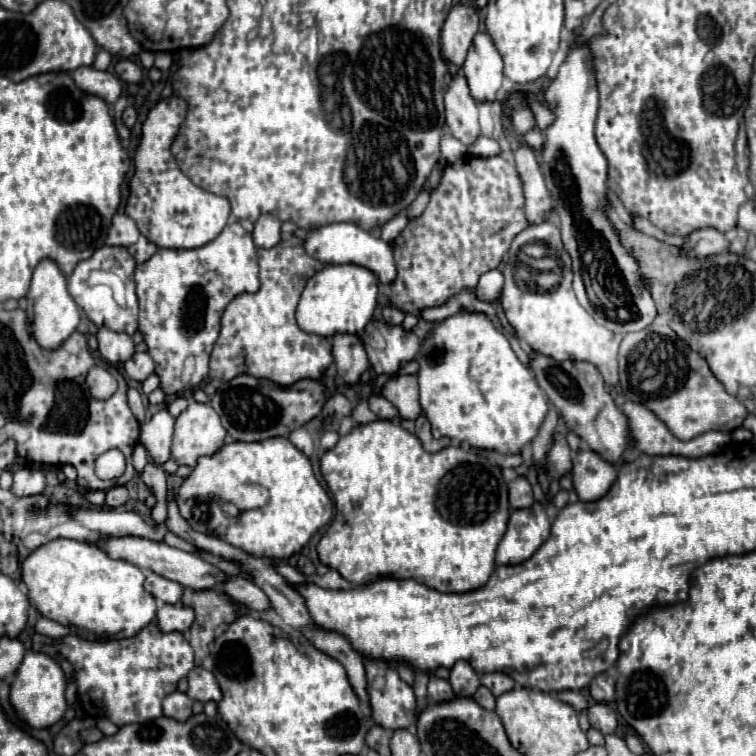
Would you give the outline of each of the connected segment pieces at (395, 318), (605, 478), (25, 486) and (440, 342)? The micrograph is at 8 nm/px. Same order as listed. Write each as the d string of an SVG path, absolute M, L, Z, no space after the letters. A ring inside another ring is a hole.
M389 303L389 305L383 307L383 319L385 319L387 323L391 323L391 325L401 325L401 323L403 323L403 317L405 317L405 313L403 313L401 309L397 309L393 303Z
M581 449L573 459L571 479L581 501L597 501L613 485L617 471L595 451Z
M23 467L13 473L13 487L11 491L19 497L29 497L29 495L39 495L45 487L45 475L41 469L29 469Z
M461 309L457 315L437 323L423 339L415 361L419 363L419 403L431 423L435 439L449 437L465 441L477 449L519 453L521 447L537 435L547 415L547 397L537 385L531 369L527 369L513 353L505 333L497 329L485 313Z

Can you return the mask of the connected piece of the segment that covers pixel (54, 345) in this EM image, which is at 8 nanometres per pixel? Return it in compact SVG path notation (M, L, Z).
M43 259L33 271L31 289L27 293L27 317L31 321L31 333L35 341L43 345L43 349L59 349L59 345L63 345L63 341L67 341L67 337L71 337L71 333L75 333L79 325L79 307L67 291L61 269L49 259Z

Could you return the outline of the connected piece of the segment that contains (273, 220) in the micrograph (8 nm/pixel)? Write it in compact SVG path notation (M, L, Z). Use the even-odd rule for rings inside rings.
M261 215L253 229L253 241L261 249L271 249L281 241L281 221L277 217Z

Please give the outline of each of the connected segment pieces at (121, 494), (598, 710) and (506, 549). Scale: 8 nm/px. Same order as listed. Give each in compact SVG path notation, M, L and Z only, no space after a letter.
M113 487L107 491L107 499L105 499L107 507L115 509L115 507L121 507L125 501L127 501L127 489L125 487Z
M595 703L587 709L587 715L589 715L589 723L593 729L601 731L603 735L611 735L615 733L617 729L617 717L615 717L615 711L605 705L605 703Z
M541 503L529 509L517 509L511 513L507 531L497 547L497 565L517 565L527 561L549 537L549 519Z

